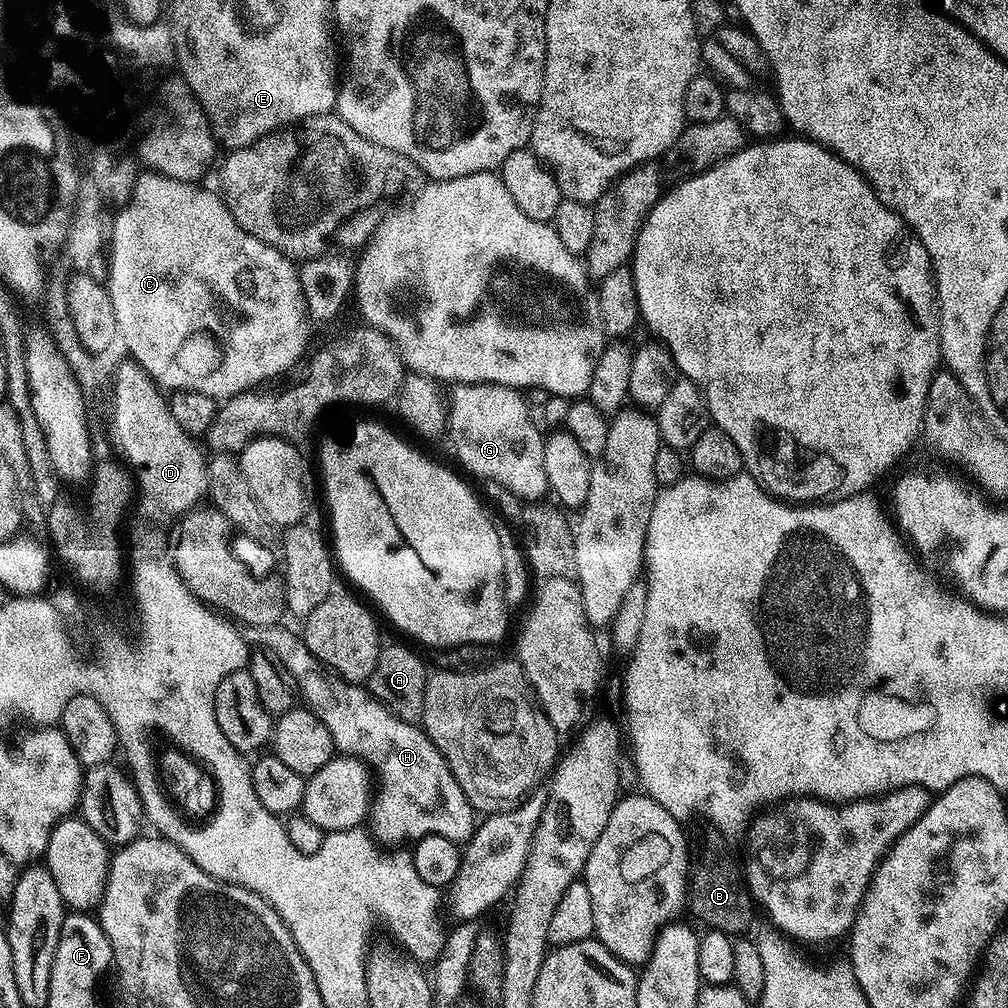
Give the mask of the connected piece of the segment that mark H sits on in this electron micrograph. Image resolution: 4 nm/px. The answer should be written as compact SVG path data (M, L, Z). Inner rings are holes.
M245 627L242 635L249 645L263 646L267 651L278 654L278 658L282 658L290 674L294 674L294 682L298 682L300 700L324 723L326 730L330 730L337 753L354 756L374 768L376 764L384 782L385 796L381 800L379 797L370 814L370 824L376 827L375 835L382 836L386 840L400 840L396 842L406 842L404 841L406 839L415 842L424 836L441 836L457 842L471 841L472 833L475 832L478 823L477 813L469 804L466 794L462 794L462 786L458 786L446 758L438 750L438 746L430 742L423 727L399 720L384 704L371 696L367 687L349 684L347 680L342 680L333 674L318 658L314 658L314 654L310 654L310 650L297 633L295 636L290 629L284 627Z

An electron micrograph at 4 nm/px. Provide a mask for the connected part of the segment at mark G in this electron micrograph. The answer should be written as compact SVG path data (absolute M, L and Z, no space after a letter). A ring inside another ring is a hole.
M458 384L451 391L452 397L446 400L446 436L452 439L452 448L461 466L484 480L493 480L493 485L505 488L521 502L543 501L550 492L544 457L546 440L532 421L533 413L525 397L517 389L501 384Z

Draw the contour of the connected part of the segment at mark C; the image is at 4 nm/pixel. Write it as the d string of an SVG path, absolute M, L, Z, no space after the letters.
M151 170L141 171L136 177L136 185L132 191L132 197L123 205L124 208L115 213L114 232L110 241L112 252L108 256L106 269L106 287L110 294L110 302L114 302L114 318L118 322L120 331L119 339L124 340L128 352L135 363L150 374L150 378L156 381L164 390L198 390L201 394L210 394L218 402L231 399L240 392L255 389L262 380L268 380L271 376L278 376L282 372L288 372L304 356L308 348L308 326L310 319L306 300L303 297L302 282L299 281L298 268L287 256L283 256L274 246L266 246L262 238L254 238L230 214L223 199L206 189L200 188L199 183L186 180L166 178L161 172Z

